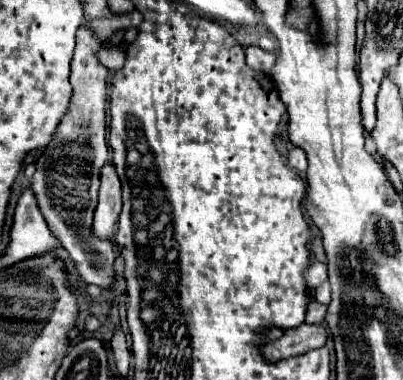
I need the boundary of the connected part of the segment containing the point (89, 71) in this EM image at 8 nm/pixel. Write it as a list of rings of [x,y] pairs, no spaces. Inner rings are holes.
[[[90,28],[78,30],[74,64],[72,64],[72,74],[70,74],[70,82],[74,88],[70,108],[68,108],[68,114],[58,124],[54,142],[46,148],[46,154],[42,154],[36,162],[38,170],[32,178],[32,190],[38,198],[38,204],[40,204],[38,208],[42,210],[52,234],[62,242],[62,246],[68,250],[70,258],[76,262],[76,270],[82,276],[82,280],[86,284],[96,284],[102,290],[108,290],[116,282],[114,244],[110,240],[100,240],[98,236],[92,234],[92,218],[94,218],[94,210],[98,204],[100,170],[108,160],[108,146],[106,146],[106,78],[108,78],[108,68],[100,66],[100,62],[96,58],[98,48],[100,48],[100,42],[96,40],[96,36]]]

